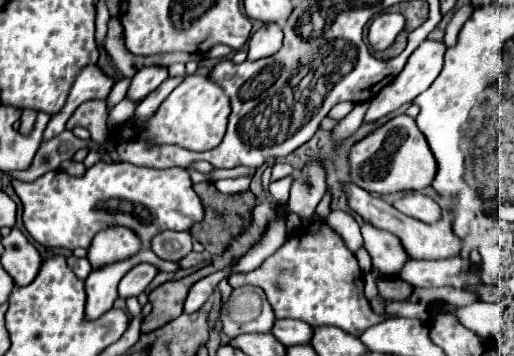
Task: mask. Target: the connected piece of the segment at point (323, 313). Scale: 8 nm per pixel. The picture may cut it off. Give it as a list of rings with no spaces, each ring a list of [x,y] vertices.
[[[323,223],[317,231],[299,227],[287,239],[289,241],[285,241],[257,269],[231,275],[229,285],[263,287],[267,301],[271,303],[271,309],[279,319],[301,319],[311,327],[335,325],[353,337],[359,337],[365,329],[385,319],[371,311],[363,295],[365,281],[357,257],[347,249],[345,241],[327,223]]]

